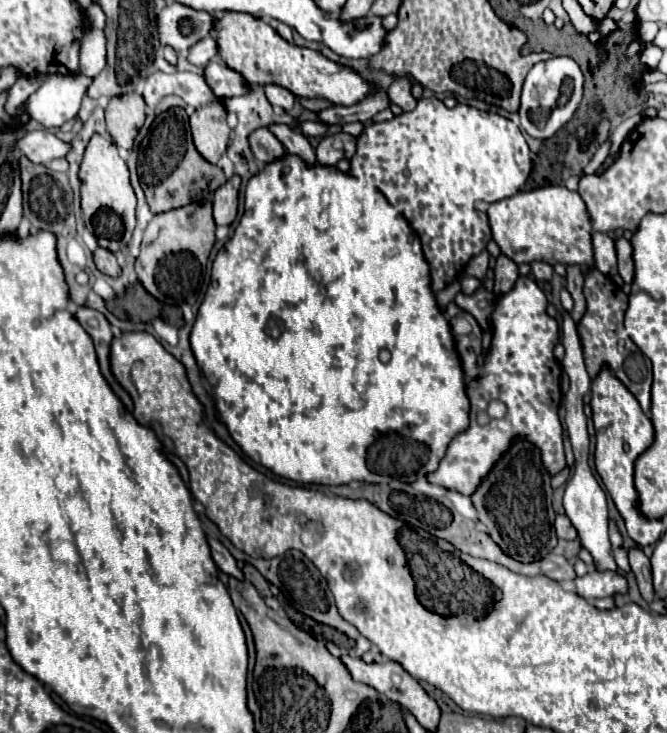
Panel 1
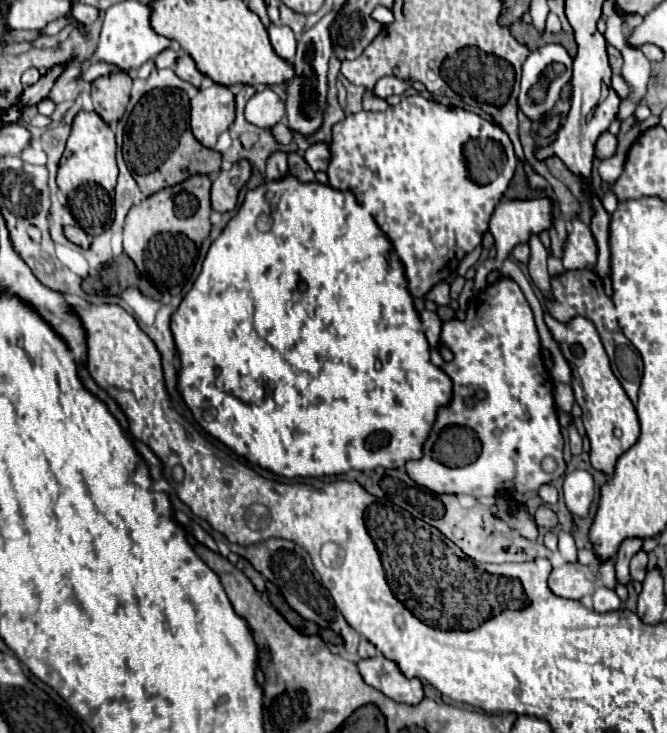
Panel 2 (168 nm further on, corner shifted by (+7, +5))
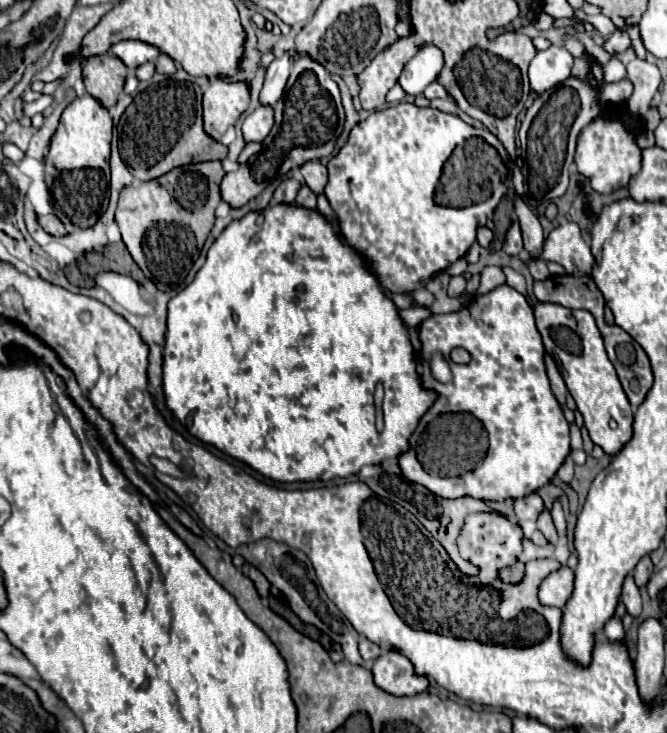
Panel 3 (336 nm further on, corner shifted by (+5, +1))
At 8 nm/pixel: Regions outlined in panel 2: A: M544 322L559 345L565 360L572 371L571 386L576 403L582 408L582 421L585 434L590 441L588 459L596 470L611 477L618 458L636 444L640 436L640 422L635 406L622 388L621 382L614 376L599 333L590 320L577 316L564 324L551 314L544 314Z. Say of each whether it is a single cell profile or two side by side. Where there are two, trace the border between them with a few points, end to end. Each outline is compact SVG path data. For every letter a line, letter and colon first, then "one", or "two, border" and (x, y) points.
A: one

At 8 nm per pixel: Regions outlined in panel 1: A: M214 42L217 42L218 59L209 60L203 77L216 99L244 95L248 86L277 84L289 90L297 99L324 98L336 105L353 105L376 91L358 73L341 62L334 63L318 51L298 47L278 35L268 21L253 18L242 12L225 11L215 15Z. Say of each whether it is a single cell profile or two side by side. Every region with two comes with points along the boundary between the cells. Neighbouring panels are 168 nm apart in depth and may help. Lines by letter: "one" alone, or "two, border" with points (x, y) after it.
A: two, border (218, 60), (230, 69), (235, 70), (248, 85)

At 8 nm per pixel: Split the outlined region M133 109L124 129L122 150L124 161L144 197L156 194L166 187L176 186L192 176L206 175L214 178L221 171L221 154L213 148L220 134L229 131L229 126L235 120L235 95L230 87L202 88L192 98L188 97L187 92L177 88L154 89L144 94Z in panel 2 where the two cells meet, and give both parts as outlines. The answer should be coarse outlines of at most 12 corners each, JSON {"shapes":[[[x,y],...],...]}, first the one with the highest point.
{"shapes":[[[227,86],[189,99],[190,129],[205,148],[235,120]],[[154,89],[131,111],[123,158],[144,197],[221,154],[192,134],[187,92]]]}

